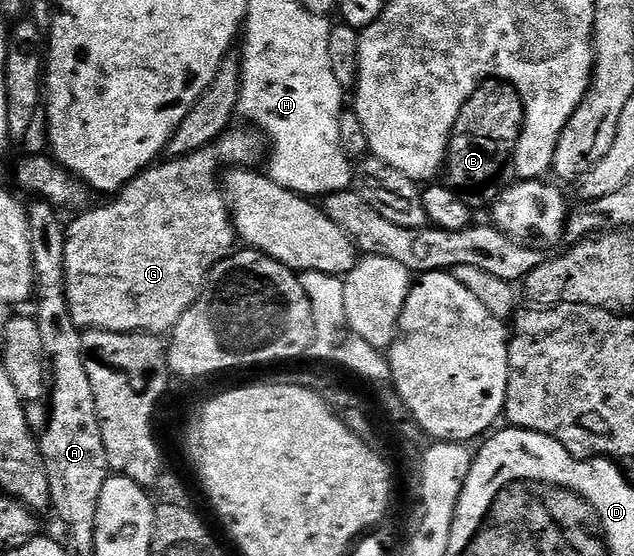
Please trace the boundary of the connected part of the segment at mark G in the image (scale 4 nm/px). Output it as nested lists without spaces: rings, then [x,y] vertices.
[[[231,128],[225,134],[221,134],[210,146],[205,146],[200,152],[192,152],[183,158],[171,158],[159,161],[157,164],[145,169],[133,178],[128,185],[107,206],[95,205],[84,214],[77,215],[67,225],[66,243],[64,244],[64,272],[66,273],[66,299],[70,315],[76,325],[83,331],[93,332],[95,330],[106,330],[109,334],[153,334],[155,336],[166,336],[173,331],[174,326],[188,312],[191,304],[202,295],[202,285],[212,272],[216,264],[235,253],[236,231],[234,222],[230,218],[230,211],[226,204],[226,196],[220,185],[220,175],[224,168],[254,168],[257,162],[264,158],[264,138],[257,129],[242,128],[237,130]]]

